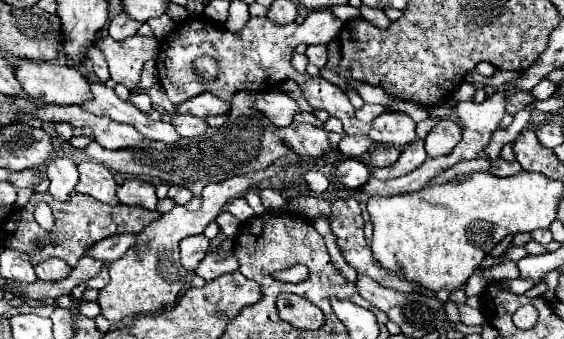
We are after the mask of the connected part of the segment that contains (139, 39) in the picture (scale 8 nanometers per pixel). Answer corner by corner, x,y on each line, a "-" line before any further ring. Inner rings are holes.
139,34
125,38
121,42
113,40
111,36
105,36
105,38
99,38
95,44
99,46
99,50
103,52
109,64
111,78
127,86
129,90
139,84
143,64
147,60
153,60
153,54
155,56
159,54
159,42
149,36
139,36

